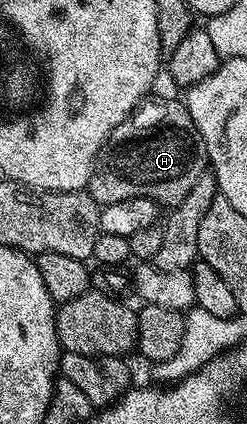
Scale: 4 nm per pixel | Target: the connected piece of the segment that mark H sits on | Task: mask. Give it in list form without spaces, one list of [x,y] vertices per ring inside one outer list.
[[[145,101],[104,142],[86,188],[101,205],[126,201],[126,197],[150,197],[161,208],[177,207],[190,193],[194,181],[209,166],[202,137],[183,102]]]

